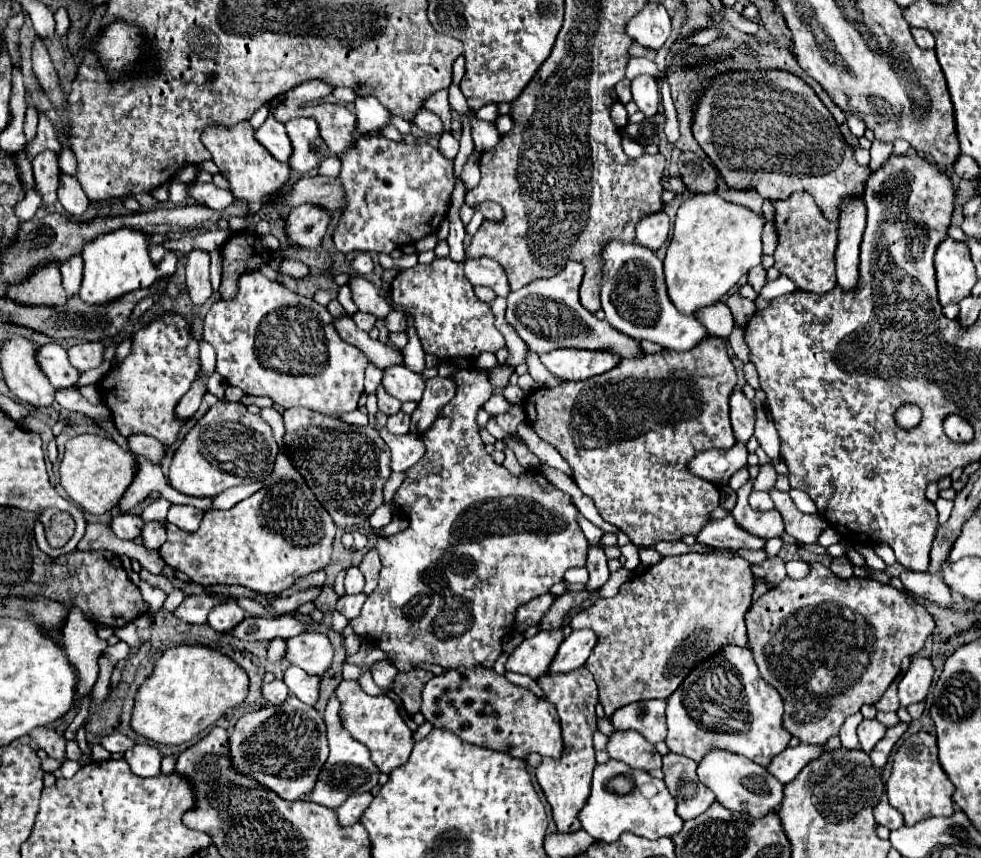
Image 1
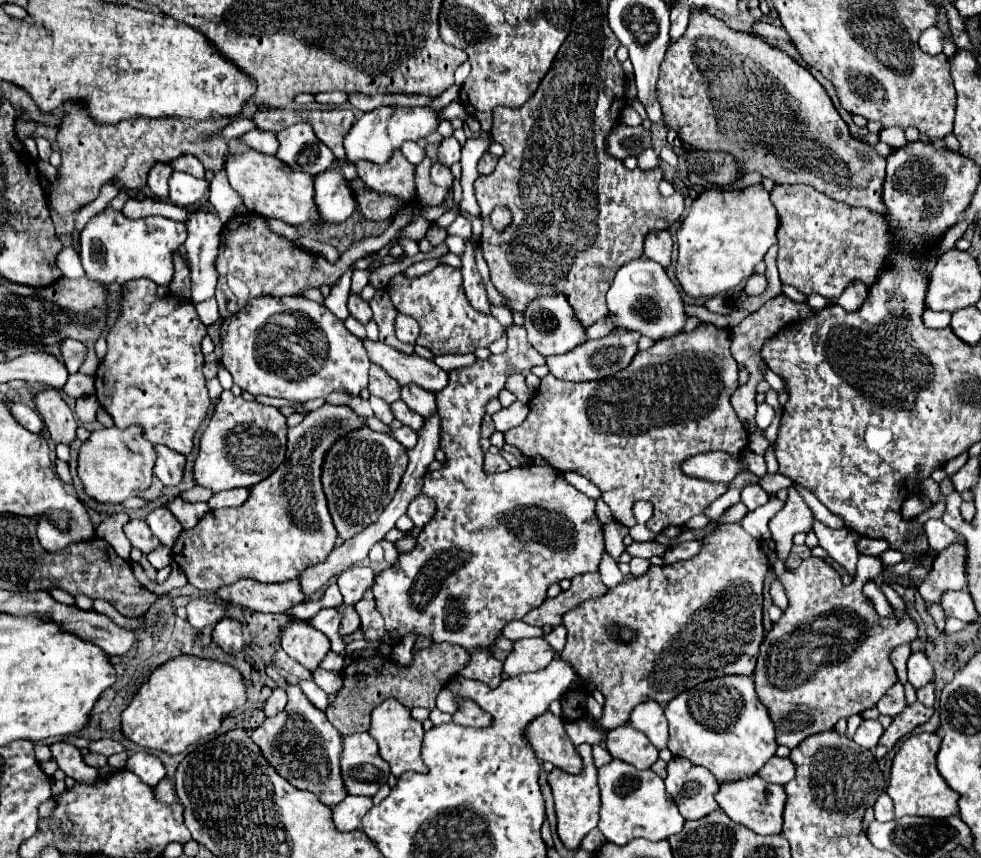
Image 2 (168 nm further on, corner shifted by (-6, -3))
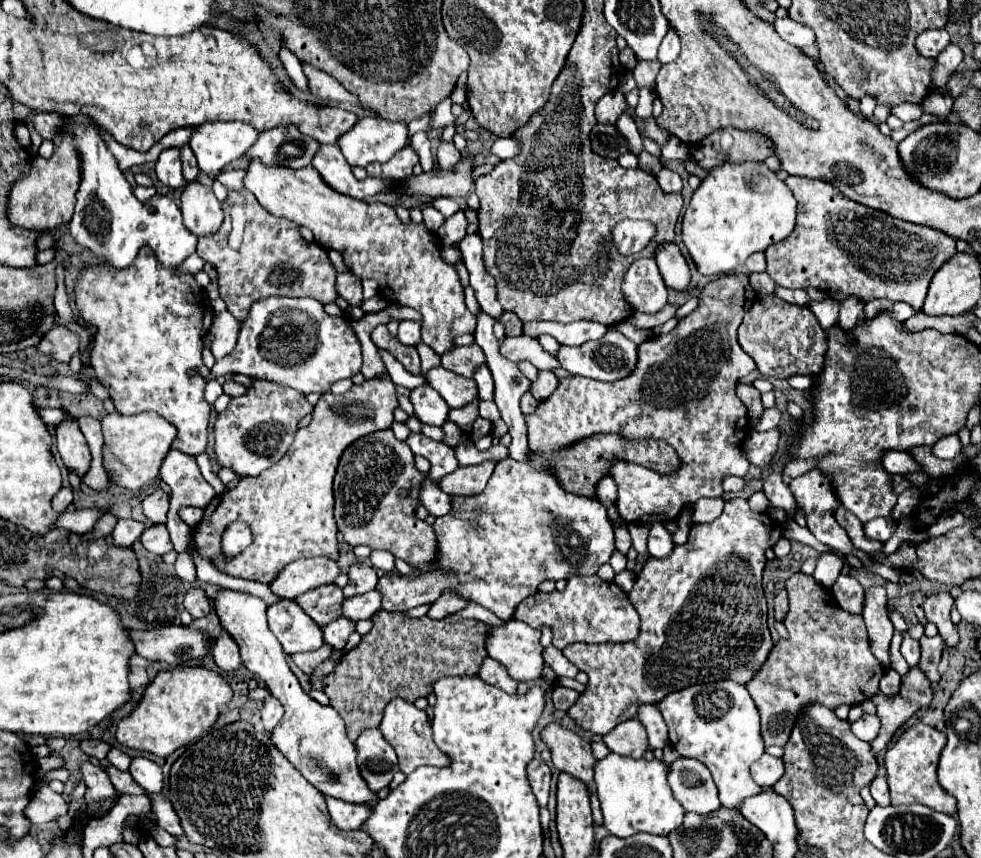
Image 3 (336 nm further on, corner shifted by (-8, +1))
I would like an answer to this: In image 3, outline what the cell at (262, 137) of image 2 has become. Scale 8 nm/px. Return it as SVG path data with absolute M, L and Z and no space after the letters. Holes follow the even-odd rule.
M218 121L198 125L188 145L194 151L200 169L206 175L216 175L222 167L244 156L258 141L258 135L260 133L246 123Z

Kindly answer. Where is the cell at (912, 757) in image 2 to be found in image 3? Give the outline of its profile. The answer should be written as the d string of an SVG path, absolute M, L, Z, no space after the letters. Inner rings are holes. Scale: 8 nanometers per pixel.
M916 723L908 727L902 737L886 751L886 771L888 771L888 785L890 785L890 797L892 805L926 805L940 813L956 815L956 799L948 795L942 785L936 779L936 765L942 747L946 745L946 735L930 725Z

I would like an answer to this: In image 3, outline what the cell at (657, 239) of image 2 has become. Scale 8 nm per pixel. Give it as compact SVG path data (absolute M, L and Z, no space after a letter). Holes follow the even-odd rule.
M660 243L656 247L654 259L656 259L656 263L660 267L660 273L662 273L662 279L668 287L674 287L678 291L688 287L690 271L688 271L686 259L680 253L676 243Z

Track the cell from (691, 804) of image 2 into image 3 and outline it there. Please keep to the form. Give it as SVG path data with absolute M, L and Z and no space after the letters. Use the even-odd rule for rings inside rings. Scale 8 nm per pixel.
M678 757L668 767L668 785L672 787L672 795L684 807L684 811L706 815L720 807L718 789L704 763Z

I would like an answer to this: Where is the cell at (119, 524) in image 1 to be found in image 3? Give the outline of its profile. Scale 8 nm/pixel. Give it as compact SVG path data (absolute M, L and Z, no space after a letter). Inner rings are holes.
M148 525L142 531L140 541L142 541L144 549L148 549L150 553L156 553L156 555L164 555L164 553L172 551L172 541L170 541L170 533L168 533L166 525Z

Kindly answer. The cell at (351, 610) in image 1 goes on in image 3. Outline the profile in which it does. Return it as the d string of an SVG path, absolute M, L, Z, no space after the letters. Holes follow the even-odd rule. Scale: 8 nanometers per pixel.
M338 617L324 629L324 641L334 649L344 649L348 637L354 633L354 621L346 617Z

